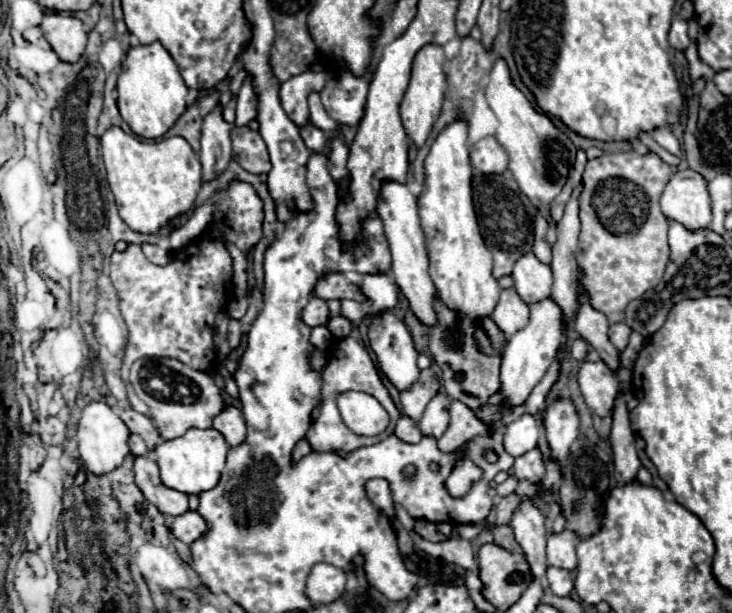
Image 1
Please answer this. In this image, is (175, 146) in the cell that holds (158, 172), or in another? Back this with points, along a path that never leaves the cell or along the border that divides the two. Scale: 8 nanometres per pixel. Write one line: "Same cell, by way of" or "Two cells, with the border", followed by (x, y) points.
Same cell, by way of (166, 159)

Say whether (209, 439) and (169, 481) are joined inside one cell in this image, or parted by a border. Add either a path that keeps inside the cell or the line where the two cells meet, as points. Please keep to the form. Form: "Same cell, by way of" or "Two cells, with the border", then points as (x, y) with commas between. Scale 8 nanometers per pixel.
Same cell, by way of (191, 466)

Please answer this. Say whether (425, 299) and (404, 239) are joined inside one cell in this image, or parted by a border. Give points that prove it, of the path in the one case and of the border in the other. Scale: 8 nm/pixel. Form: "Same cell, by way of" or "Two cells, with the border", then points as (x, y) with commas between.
Same cell, by way of (420, 284)

